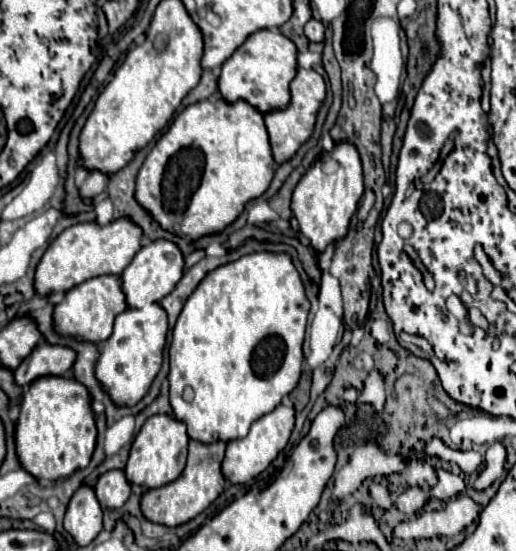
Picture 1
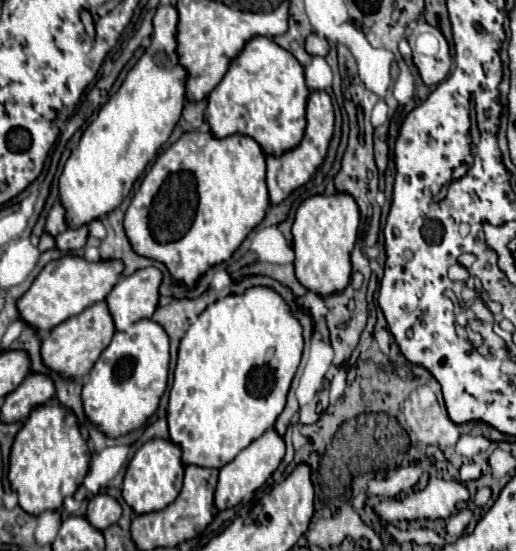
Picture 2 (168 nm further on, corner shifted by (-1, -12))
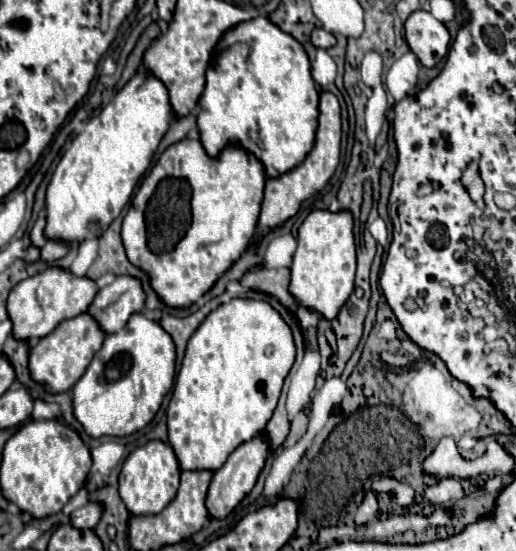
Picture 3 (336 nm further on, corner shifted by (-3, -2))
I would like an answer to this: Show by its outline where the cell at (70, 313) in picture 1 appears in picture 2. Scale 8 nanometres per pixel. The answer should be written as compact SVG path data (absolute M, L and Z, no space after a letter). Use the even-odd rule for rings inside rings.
M106 302L92 304L82 314L72 316L50 330L50 336L42 342L42 350L40 350L42 362L48 370L54 370L68 380L84 380L90 368L94 366L94 362L98 360L100 352L106 348L106 344L110 344L114 332L116 332L114 322L112 322Z

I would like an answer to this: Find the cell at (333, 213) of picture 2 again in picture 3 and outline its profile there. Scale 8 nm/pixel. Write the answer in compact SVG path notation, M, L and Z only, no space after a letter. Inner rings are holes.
M312 210L298 228L298 248L292 262L290 292L302 306L320 312L328 320L336 318L342 304L354 292L356 246L352 230L354 216L350 210Z

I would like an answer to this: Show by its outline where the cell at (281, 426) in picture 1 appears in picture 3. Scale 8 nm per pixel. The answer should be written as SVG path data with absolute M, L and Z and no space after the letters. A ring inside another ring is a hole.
M258 434L252 440L240 444L234 450L234 454L228 456L228 460L224 462L224 466L214 472L210 488L208 488L206 506L208 506L210 516L214 516L214 518L226 518L238 506L238 502L254 488L254 484L256 484L256 480L258 480L258 476L260 476L260 472L262 472L264 462L266 462L268 456L270 456L270 440L268 440L266 434Z

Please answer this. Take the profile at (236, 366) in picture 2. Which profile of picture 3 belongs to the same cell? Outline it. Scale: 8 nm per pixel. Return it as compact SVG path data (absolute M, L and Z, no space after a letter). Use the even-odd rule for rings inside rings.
M232 298L212 310L188 340L186 354L168 406L168 444L174 448L182 470L218 470L236 446L260 434L278 404L284 378L296 358L290 326L264 300Z

